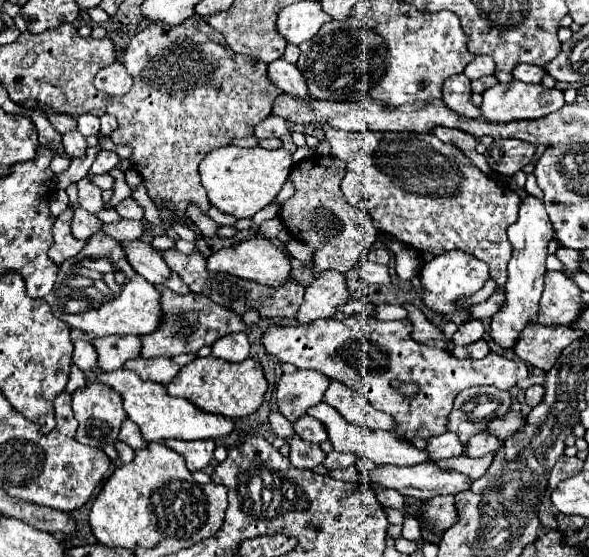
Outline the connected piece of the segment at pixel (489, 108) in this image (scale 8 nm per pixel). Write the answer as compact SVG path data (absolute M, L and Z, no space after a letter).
M513 81L513 83L497 83L495 87L487 89L483 93L483 105L481 105L481 113L485 119L495 121L495 123L507 123L507 121L521 121L521 119L539 119L545 117L557 109L561 109L565 105L563 101L563 91L559 89L545 89L543 85L527 85L521 81Z

